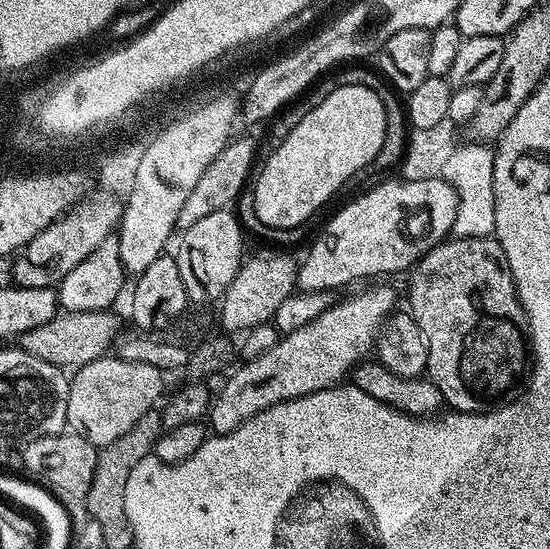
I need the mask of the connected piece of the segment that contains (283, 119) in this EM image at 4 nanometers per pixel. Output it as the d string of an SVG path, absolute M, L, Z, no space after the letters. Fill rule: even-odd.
M348 65L343 69L337 70L335 73L327 76L328 84L324 81L317 82L315 85L309 87L306 92L306 97L299 101L293 102L287 109L280 111L278 115L271 120L270 126L272 128L268 131L268 136L265 137L256 149L257 168L264 167L266 161L270 157L270 153L274 153L274 149L278 149L278 145L282 145L282 141L286 141L286 136L289 135L290 129L294 129L294 125L298 125L298 121L302 121L302 117L306 117L306 113L310 109L322 105L322 101L326 101L330 88L341 87L342 85L366 85L370 89L374 89L374 93L378 93L378 101L382 101L382 105L386 109L386 137L382 141L382 149L380 150L380 158L378 160L379 166L394 168L404 158L405 147L408 144L410 124L406 118L406 107L402 102L401 96L375 70L367 71L366 68L360 67L364 65Z

